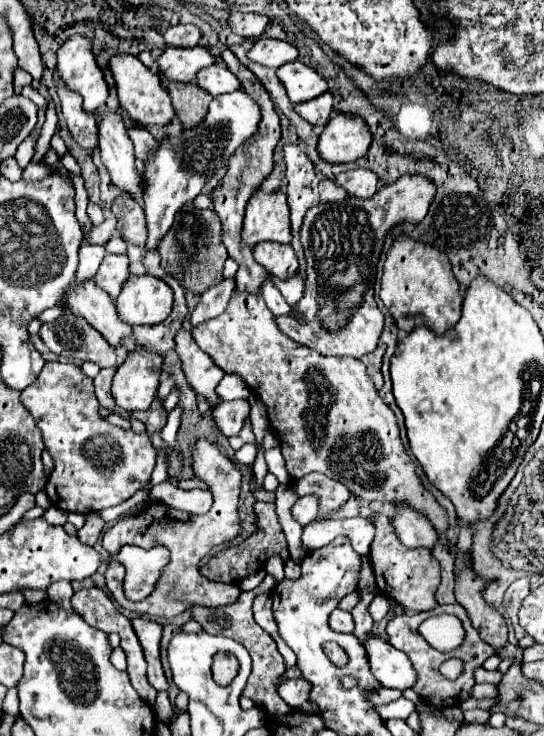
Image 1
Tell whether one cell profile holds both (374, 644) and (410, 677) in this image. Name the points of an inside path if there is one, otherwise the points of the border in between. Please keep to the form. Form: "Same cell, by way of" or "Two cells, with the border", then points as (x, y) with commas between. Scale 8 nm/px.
Same cell, by way of (393, 659)

